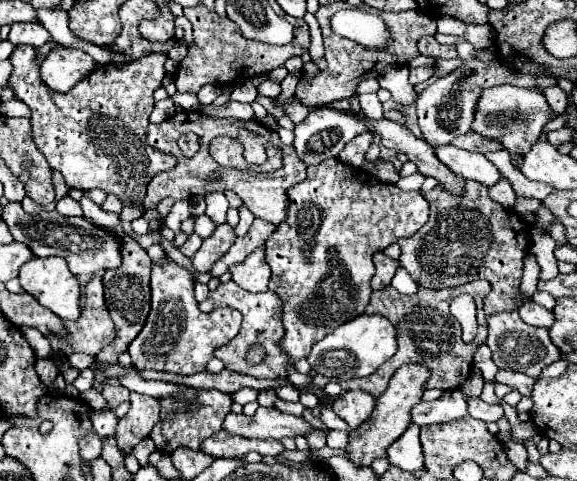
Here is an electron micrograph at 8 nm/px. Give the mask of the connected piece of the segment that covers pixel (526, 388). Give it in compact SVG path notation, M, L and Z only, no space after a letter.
M504 369L496 373L496 381L518 389L522 395L530 395L532 393L532 385L534 385L532 377L528 377L524 373L516 373L516 371L504 371Z

